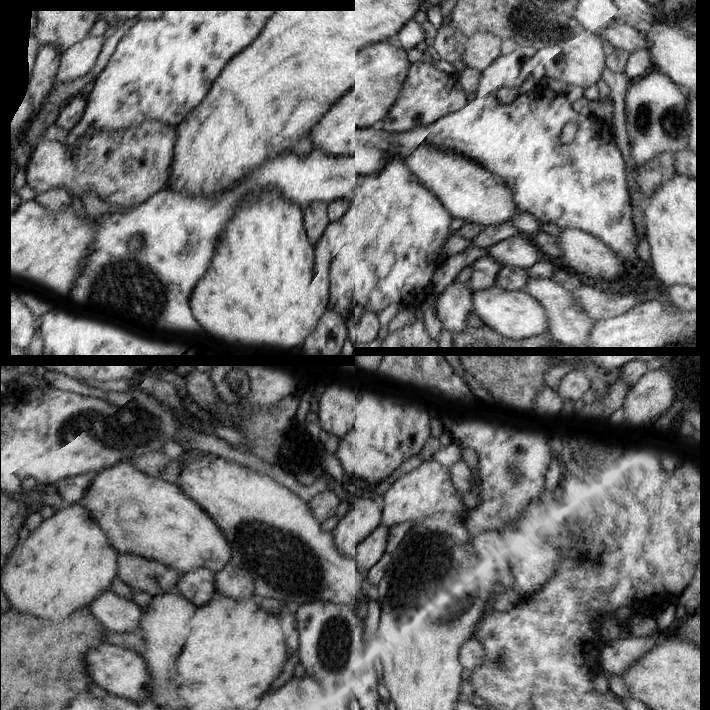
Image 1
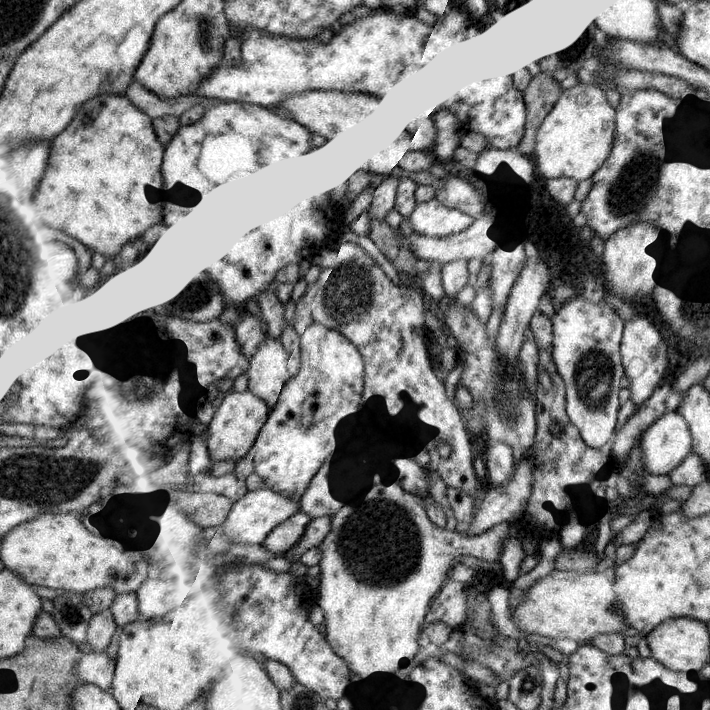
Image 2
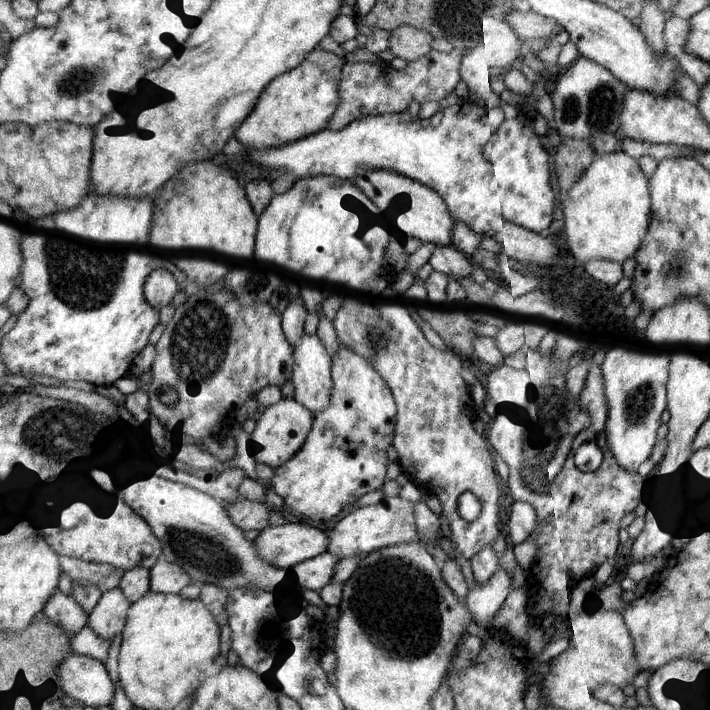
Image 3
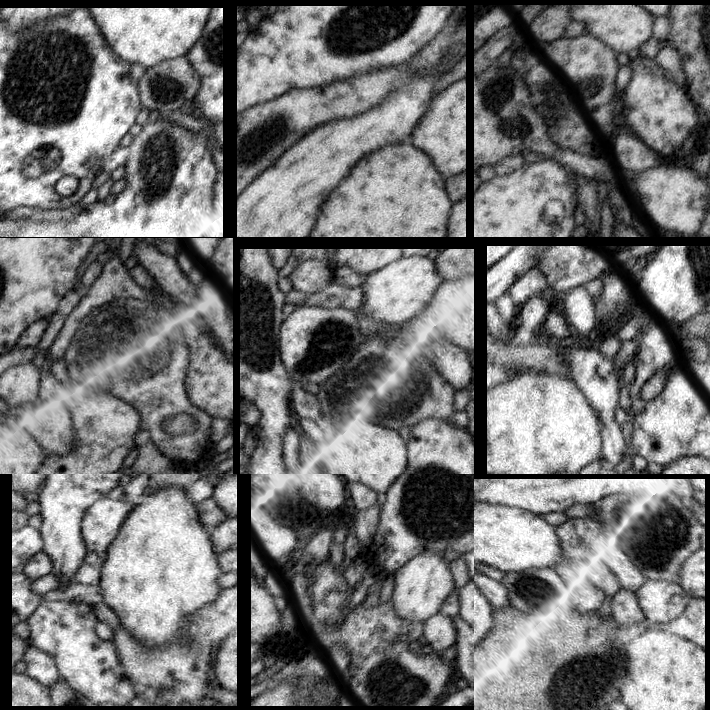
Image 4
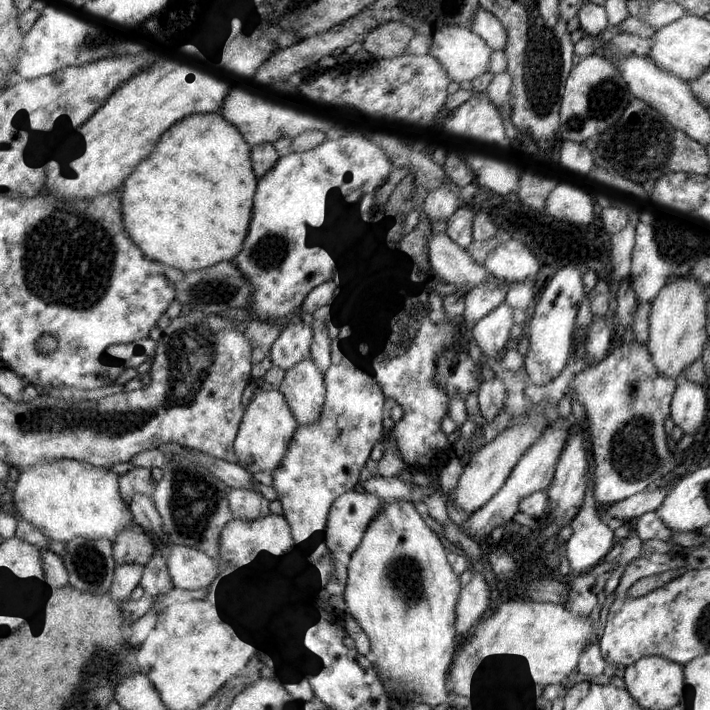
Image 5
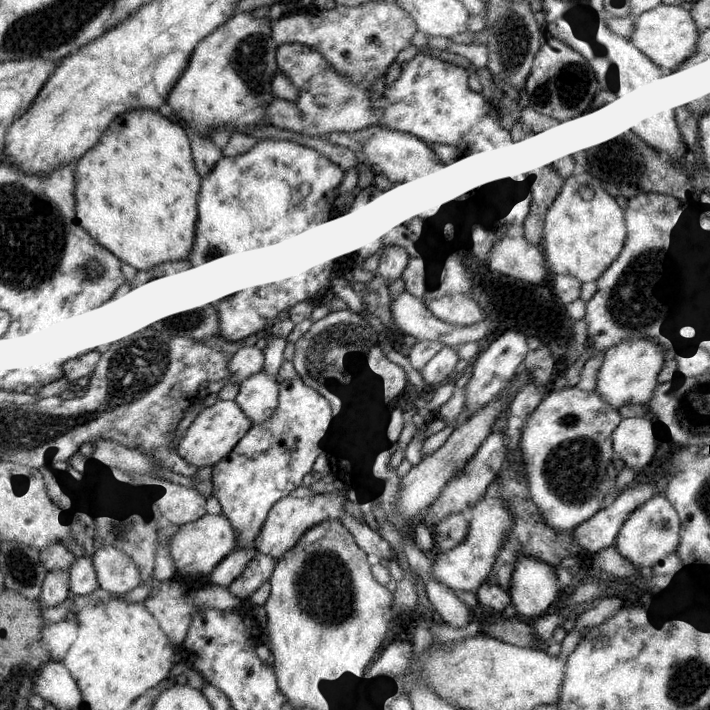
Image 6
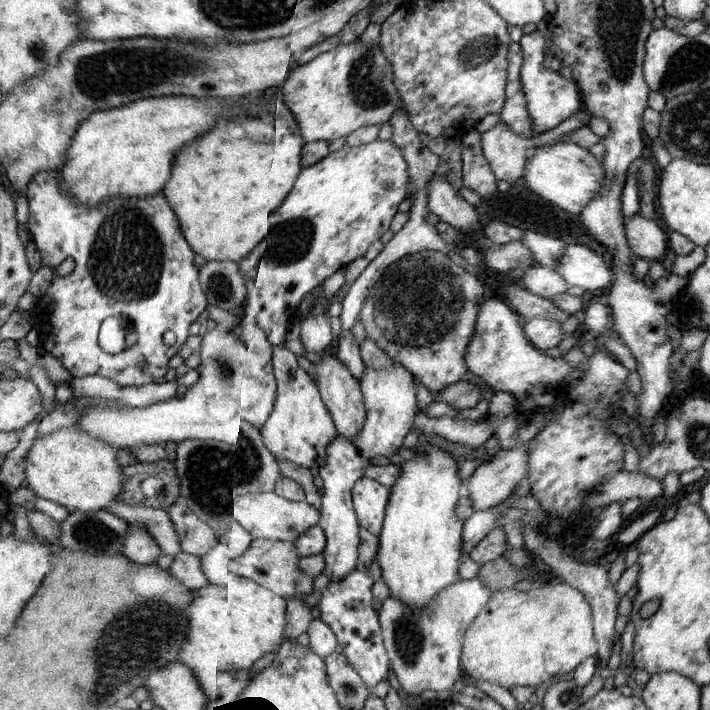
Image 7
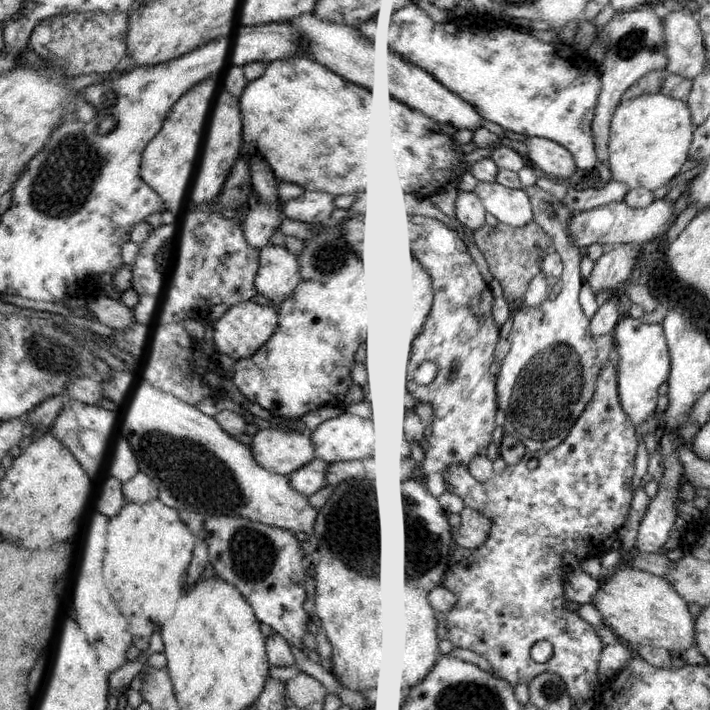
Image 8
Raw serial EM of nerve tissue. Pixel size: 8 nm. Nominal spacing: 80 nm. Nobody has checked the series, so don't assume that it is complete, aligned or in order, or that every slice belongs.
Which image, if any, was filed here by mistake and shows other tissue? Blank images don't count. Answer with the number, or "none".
none

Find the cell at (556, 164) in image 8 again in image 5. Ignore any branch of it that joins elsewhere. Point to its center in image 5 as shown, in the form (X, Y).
(566, 200)

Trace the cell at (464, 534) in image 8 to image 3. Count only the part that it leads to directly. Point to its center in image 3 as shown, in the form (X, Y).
(484, 601)

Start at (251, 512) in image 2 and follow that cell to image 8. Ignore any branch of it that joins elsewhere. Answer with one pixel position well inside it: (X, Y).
(283, 450)

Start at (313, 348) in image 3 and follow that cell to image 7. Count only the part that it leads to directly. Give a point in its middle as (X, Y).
(343, 394)

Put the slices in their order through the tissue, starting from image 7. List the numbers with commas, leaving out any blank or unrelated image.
7, 4, 5, 6, 2, 3, 1, 8

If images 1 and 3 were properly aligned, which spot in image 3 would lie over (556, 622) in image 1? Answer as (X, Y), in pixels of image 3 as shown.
(502, 653)

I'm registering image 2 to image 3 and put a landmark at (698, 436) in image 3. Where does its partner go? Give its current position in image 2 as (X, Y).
(656, 403)

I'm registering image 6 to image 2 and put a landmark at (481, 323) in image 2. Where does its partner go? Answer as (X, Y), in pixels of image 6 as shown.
(456, 404)

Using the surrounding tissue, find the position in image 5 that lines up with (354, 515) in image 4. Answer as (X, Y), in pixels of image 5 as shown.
(605, 241)

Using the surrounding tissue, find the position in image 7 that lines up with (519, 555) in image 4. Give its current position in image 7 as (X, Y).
(89, 498)

